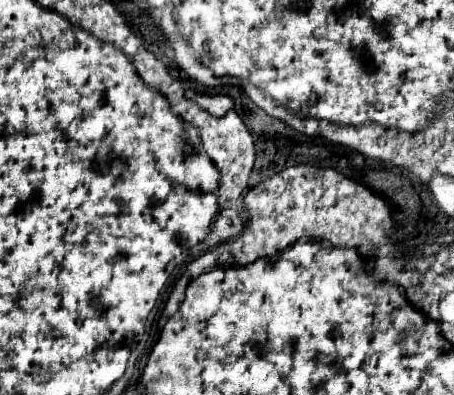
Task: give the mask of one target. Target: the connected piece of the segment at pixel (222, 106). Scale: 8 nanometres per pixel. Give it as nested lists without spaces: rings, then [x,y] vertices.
[[[188,90],[186,92],[186,98],[194,100],[200,108],[204,108],[206,112],[210,112],[212,116],[224,116],[232,106],[232,98],[230,96],[224,96],[224,94],[216,94],[216,96],[206,96],[206,94],[198,94],[194,90]]]

